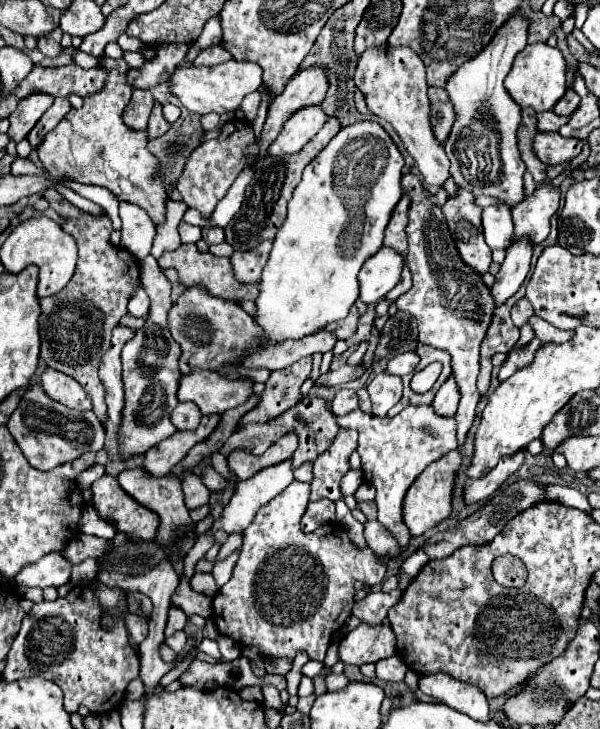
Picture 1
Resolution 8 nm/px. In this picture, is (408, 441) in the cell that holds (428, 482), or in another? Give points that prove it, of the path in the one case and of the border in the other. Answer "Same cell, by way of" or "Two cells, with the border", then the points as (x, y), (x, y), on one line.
Two cells, with the border (405, 497), (414, 480), (417, 480), (418, 476), (421, 476), (427, 467), (430, 467), (430, 464), (446, 455)

